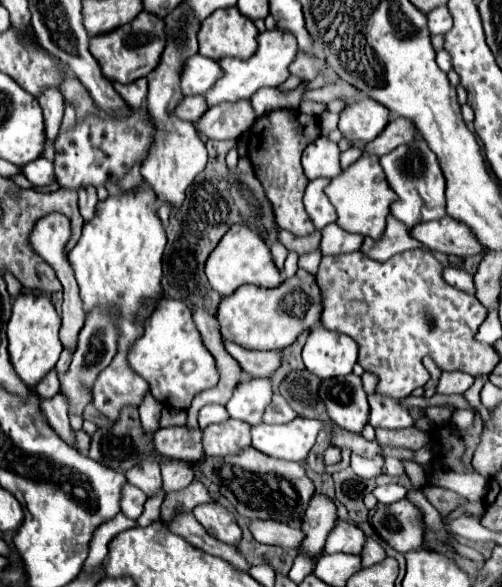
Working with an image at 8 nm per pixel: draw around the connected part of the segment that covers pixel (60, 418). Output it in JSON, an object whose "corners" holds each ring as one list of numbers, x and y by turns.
{"corners":[[60,392,54,398,48,400,40,400,40,408,44,412,44,418,48,420,50,428,70,446,74,446,74,436,72,436,72,428,68,424,68,400,64,400,64,396,60,396]]}

